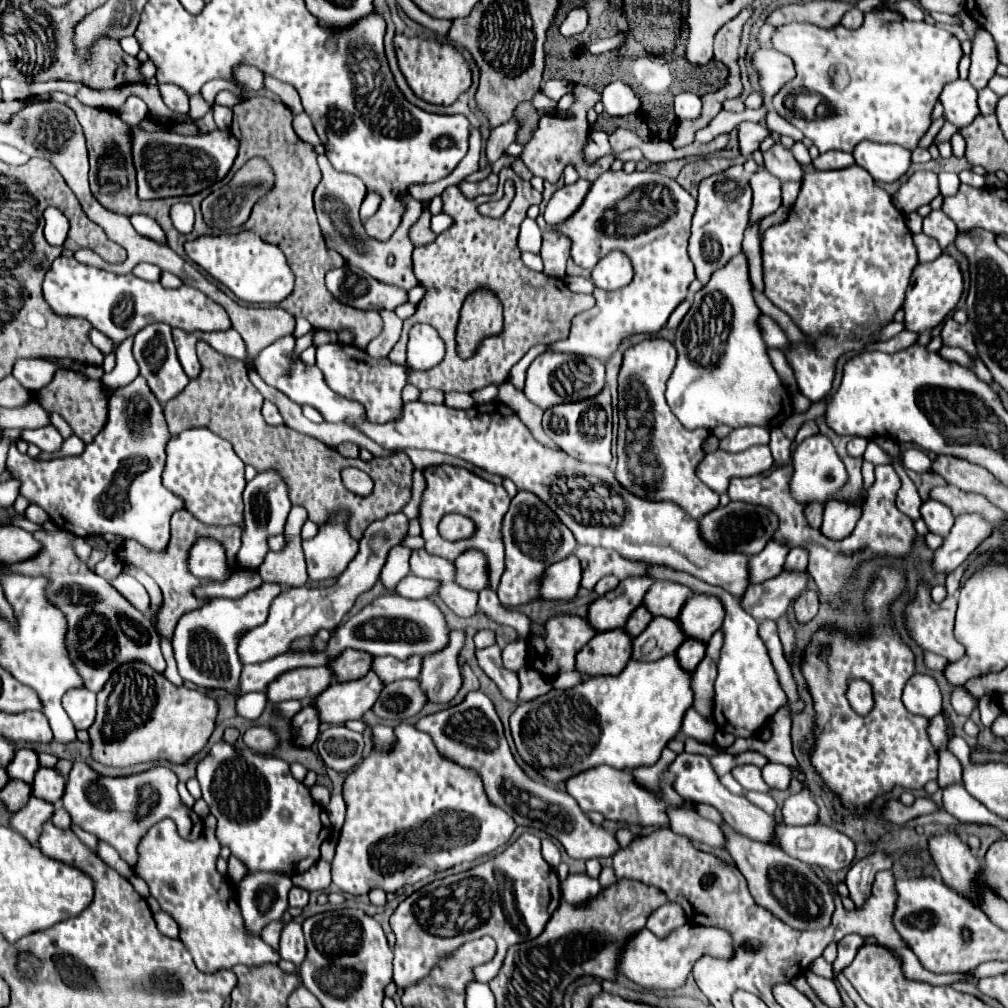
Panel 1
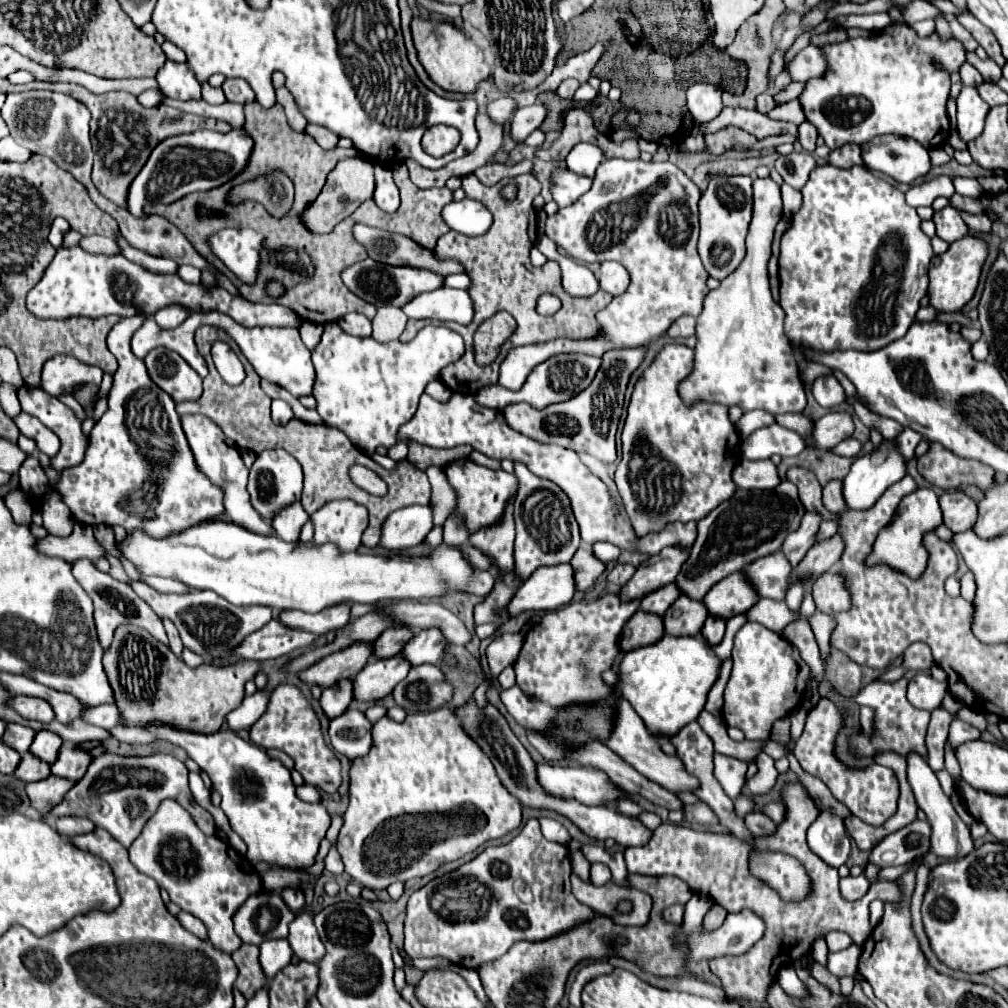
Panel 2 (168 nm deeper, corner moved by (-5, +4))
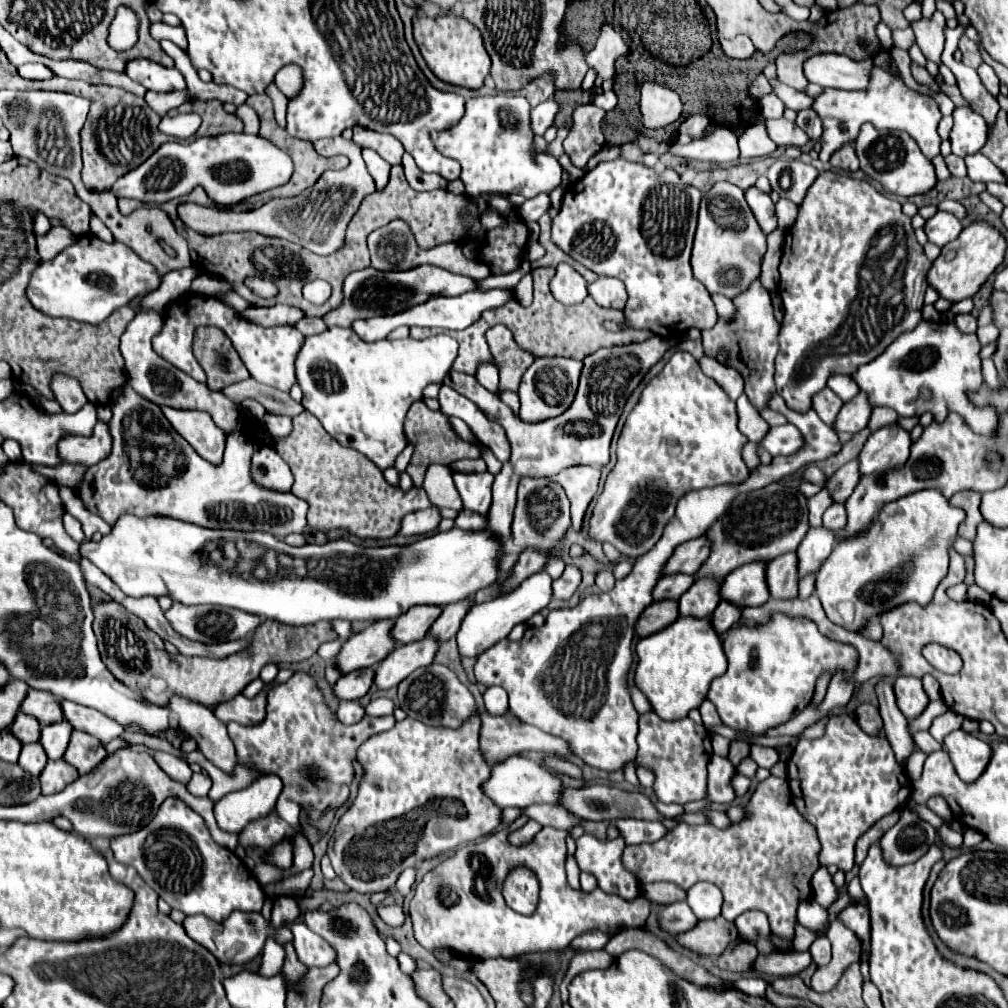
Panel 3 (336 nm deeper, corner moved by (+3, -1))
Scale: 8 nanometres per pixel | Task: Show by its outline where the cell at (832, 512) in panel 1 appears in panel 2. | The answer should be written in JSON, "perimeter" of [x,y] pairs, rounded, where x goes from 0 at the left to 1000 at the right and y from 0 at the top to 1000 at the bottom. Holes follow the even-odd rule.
{"perimeter":[[[876,437],[872,444],[852,452],[844,462],[844,468],[836,476],[836,492],[840,502],[846,506],[862,506],[872,496],[872,492],[890,476],[894,476],[898,470],[900,470],[900,456],[894,452],[890,438]]]}

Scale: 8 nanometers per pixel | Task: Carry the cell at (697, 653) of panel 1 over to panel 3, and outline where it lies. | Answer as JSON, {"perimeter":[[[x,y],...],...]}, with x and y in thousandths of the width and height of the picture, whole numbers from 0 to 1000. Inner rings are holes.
{"perimeter":[[[715,596],[711,600],[711,604],[705,608],[705,620],[707,624],[711,626],[711,630],[717,630],[719,626],[723,626],[723,622],[733,616],[733,602],[721,598],[721,596]]]}

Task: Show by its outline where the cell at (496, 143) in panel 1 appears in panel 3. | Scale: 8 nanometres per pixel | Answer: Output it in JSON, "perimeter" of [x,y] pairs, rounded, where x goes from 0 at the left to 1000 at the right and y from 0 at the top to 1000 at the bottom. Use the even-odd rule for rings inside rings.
{"perimeter":[[[543,98],[533,106],[527,106],[527,130],[531,134],[539,134],[549,124],[553,110],[555,110],[555,104],[549,98]]]}

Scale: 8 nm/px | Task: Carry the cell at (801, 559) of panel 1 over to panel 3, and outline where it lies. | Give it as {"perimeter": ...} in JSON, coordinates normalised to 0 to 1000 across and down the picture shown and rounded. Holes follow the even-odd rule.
{"perimeter":[[[826,499],[818,511],[816,511],[816,523],[824,525],[824,527],[832,527],[836,525],[836,521],[840,519],[840,511],[838,511],[838,501],[832,501],[832,499]]]}

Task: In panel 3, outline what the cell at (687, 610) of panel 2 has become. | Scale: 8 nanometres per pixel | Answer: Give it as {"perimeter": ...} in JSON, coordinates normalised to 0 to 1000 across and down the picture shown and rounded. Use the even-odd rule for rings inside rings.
{"perimeter":[[[707,574],[689,576],[674,594],[674,612],[703,612],[713,600],[713,580]]]}

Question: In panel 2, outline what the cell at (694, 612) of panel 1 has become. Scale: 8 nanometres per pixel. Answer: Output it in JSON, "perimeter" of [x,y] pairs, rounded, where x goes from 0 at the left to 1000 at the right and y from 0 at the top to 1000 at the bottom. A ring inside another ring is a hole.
{"perimeter":[[[737,567],[717,573],[697,593],[703,609],[715,611],[719,615],[735,607],[741,607],[745,601],[749,601],[751,595],[753,595],[753,589],[749,587],[749,581],[745,579],[745,575],[741,575]]]}

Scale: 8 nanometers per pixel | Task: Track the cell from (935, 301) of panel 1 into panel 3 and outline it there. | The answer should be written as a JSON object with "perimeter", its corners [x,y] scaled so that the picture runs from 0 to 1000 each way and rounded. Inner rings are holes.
{"perimeter":[[[965,221],[965,223],[957,225],[947,239],[939,241],[934,247],[934,253],[926,259],[926,265],[922,267],[920,279],[932,291],[932,295],[936,295],[943,301],[961,297],[971,289],[971,285],[979,279],[979,275],[993,263],[997,245],[999,245],[999,241],[987,225],[983,225],[979,221]]]}

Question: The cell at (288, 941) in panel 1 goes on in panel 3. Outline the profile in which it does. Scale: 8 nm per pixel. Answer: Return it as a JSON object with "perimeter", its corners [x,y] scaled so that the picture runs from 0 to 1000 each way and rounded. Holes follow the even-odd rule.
{"perimeter":[[[291,916],[289,926],[293,945],[303,959],[322,959],[332,955],[332,943],[328,943],[328,938],[313,928],[303,916]]]}

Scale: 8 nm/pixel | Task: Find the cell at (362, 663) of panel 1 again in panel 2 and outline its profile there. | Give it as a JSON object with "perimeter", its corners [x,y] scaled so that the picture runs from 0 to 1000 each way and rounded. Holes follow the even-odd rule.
{"perimeter":[[[410,621],[384,623],[384,627],[380,627],[376,631],[376,635],[372,635],[370,647],[372,647],[372,651],[378,651],[378,653],[394,651],[400,645],[400,639],[404,639],[404,635],[408,635],[408,631],[412,631]]]}

